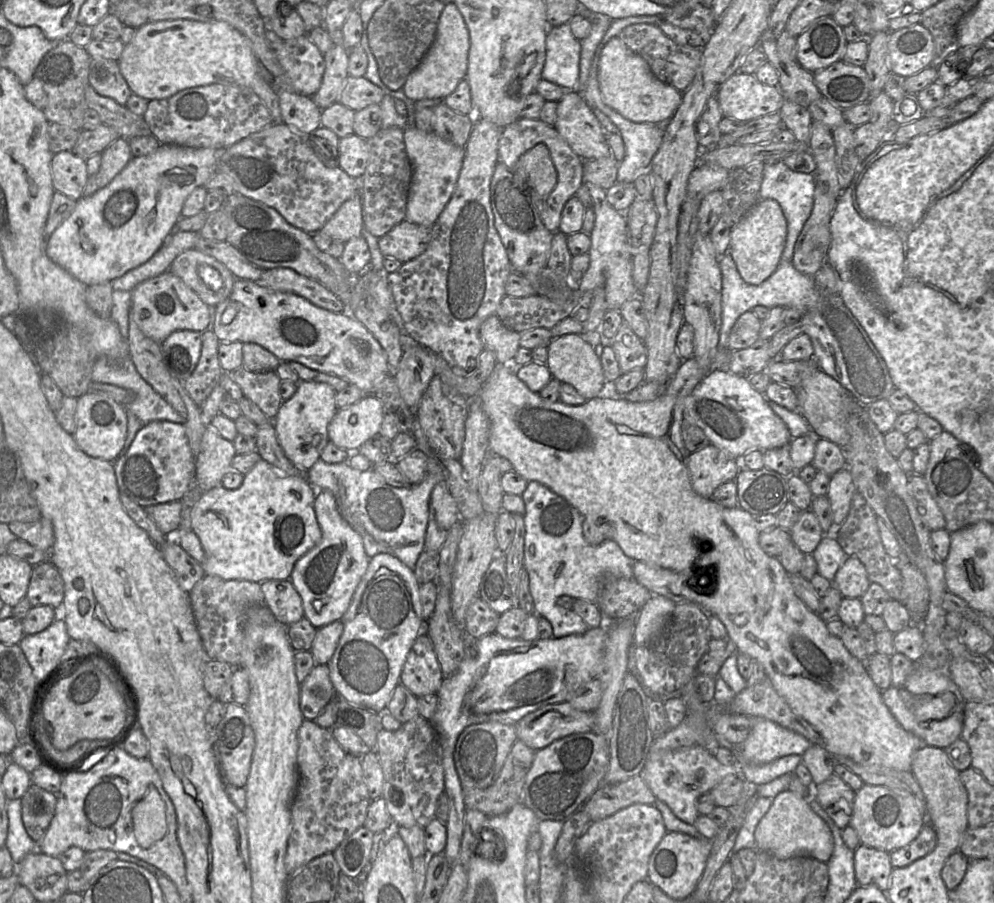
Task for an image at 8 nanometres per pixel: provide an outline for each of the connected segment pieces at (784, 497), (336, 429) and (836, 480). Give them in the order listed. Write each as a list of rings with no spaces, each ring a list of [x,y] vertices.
[[[762,468],[741,469],[735,479],[738,506],[754,517],[777,515],[788,503],[788,480]]]
[[[364,395],[352,405],[337,410],[328,426],[328,438],[337,447],[358,451],[360,446],[375,435],[385,415],[381,401],[374,395]]]
[[[846,467],[831,477],[827,497],[830,501],[834,525],[841,526],[843,524],[856,492],[851,473]]]

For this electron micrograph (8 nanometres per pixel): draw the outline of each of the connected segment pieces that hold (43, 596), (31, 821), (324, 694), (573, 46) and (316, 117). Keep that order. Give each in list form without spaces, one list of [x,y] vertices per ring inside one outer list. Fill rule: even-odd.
[[[50,560],[33,567],[26,593],[32,607],[49,605],[55,609],[61,608],[65,589],[59,570]]]
[[[31,784],[21,801],[25,829],[31,839],[39,843],[55,814],[57,796]]]
[[[315,664],[300,683],[299,706],[304,719],[313,721],[336,694],[328,665]]]
[[[569,23],[549,28],[542,79],[565,89],[577,89],[581,48],[581,41],[573,36]]]
[[[276,90],[281,110],[282,122],[292,130],[305,134],[312,133],[322,126],[321,110],[310,96],[288,90]]]

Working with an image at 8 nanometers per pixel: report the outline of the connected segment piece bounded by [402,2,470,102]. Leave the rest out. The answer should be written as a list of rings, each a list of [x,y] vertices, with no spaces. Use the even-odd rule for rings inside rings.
[[[453,2],[445,4],[438,20],[435,39],[420,64],[409,74],[402,88],[413,101],[422,99],[444,99],[459,82],[466,78],[470,48],[469,31],[458,7]]]

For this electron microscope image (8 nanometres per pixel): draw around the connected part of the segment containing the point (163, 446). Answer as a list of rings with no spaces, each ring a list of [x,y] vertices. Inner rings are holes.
[[[166,420],[153,421],[143,425],[128,450],[111,463],[113,463],[120,495],[125,495],[143,508],[180,500],[189,489],[190,484],[194,482],[195,477],[195,458],[189,445],[184,424]]]

